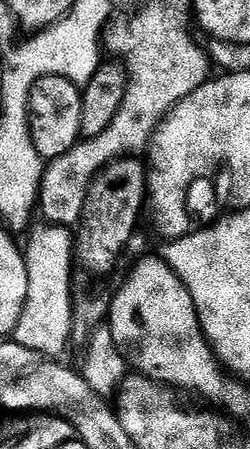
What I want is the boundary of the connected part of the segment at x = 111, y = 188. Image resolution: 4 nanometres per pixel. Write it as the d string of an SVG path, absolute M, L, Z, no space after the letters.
M127 157L122 161L116 161L109 167L103 168L91 182L91 188L87 194L87 200L83 206L82 226L78 228L77 238L73 243L73 251L83 262L83 267L87 271L92 271L95 275L107 275L119 263L119 258L123 255L123 250L131 243L131 238L135 235L135 226L139 223L139 210L145 207L145 192L147 190L147 180L145 178L144 164L139 164L140 160L135 157Z

